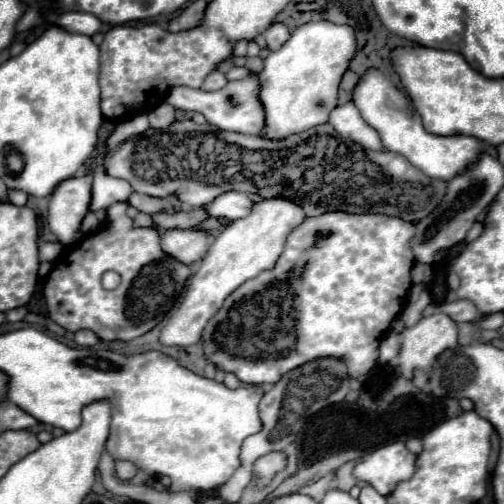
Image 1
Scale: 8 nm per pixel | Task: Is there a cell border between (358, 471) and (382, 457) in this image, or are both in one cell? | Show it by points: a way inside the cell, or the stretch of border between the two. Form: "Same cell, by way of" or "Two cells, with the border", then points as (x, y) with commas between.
Same cell, by way of (370, 467)

